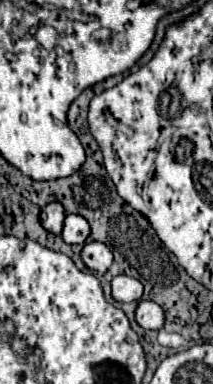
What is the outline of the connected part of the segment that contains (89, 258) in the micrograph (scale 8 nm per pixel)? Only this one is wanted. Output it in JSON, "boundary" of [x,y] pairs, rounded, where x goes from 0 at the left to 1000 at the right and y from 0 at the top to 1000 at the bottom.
{"boundary":[[[404,633],[385,648],[385,680],[451,711],[498,711],[526,690],[526,659],[488,633]]]}

